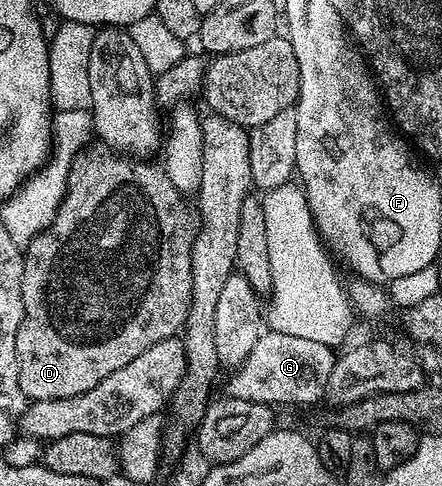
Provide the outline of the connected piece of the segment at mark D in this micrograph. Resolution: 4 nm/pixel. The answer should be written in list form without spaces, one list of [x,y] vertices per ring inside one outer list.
[[[99,145],[93,151],[84,149],[73,158],[72,168],[68,171],[68,184],[64,186],[64,200],[56,208],[56,213],[44,230],[37,233],[23,248],[24,268],[22,269],[22,305],[24,316],[18,325],[16,356],[18,357],[18,381],[25,400],[61,399],[78,397],[86,389],[94,389],[98,381],[106,381],[110,373],[122,369],[163,339],[173,338],[183,328],[186,313],[192,300],[192,243],[196,240],[198,215],[186,201],[185,196],[170,183],[163,166],[156,167],[144,157],[133,157],[117,153],[107,146]]]

